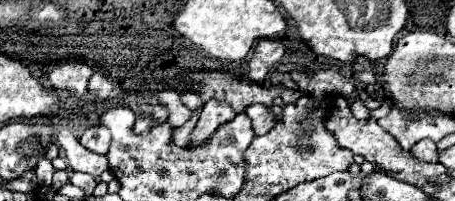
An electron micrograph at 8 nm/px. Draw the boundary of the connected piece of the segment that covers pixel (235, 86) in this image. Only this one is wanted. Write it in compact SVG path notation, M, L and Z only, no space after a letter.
M193 74L193 90L201 94L203 102L207 102L211 96L215 96L221 102L227 102L233 106L235 112L243 112L251 104L265 104L275 112L277 118L281 118L281 106L279 98L285 102L295 102L301 98L299 90L291 90L285 86L271 86L263 88L259 84L243 82L227 74Z

